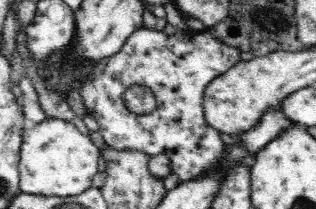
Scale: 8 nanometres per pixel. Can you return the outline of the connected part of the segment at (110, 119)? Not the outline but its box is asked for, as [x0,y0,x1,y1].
[78,27,241,181]

